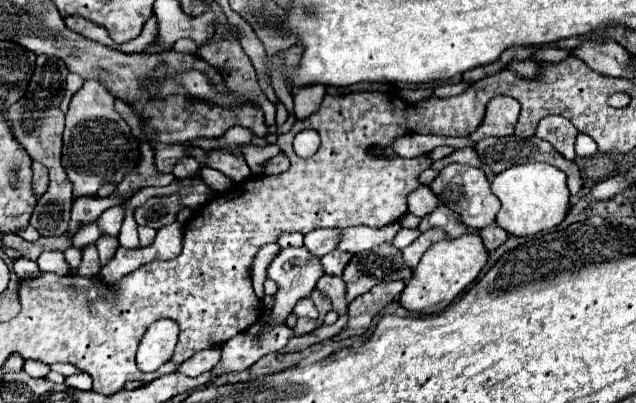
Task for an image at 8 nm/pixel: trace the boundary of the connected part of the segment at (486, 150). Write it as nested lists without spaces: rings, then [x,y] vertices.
[[[517,136],[485,138],[475,144],[475,150],[479,154],[479,160],[497,174],[523,162],[549,162],[567,174],[567,186],[571,194],[577,194],[583,186],[577,164],[563,160],[563,156],[559,156],[559,152],[551,144],[539,140],[537,136],[531,140]]]

